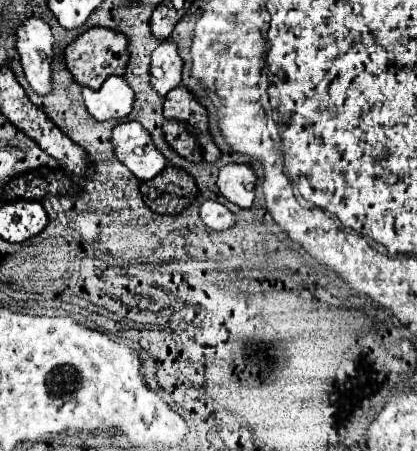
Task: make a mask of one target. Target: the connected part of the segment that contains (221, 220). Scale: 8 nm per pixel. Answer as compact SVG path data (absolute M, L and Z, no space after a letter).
M206 200L206 202L202 202L202 206L200 206L200 218L202 218L202 222L204 222L208 228L212 228L212 230L228 230L228 228L232 226L234 214L232 214L230 210L226 210L224 204Z

